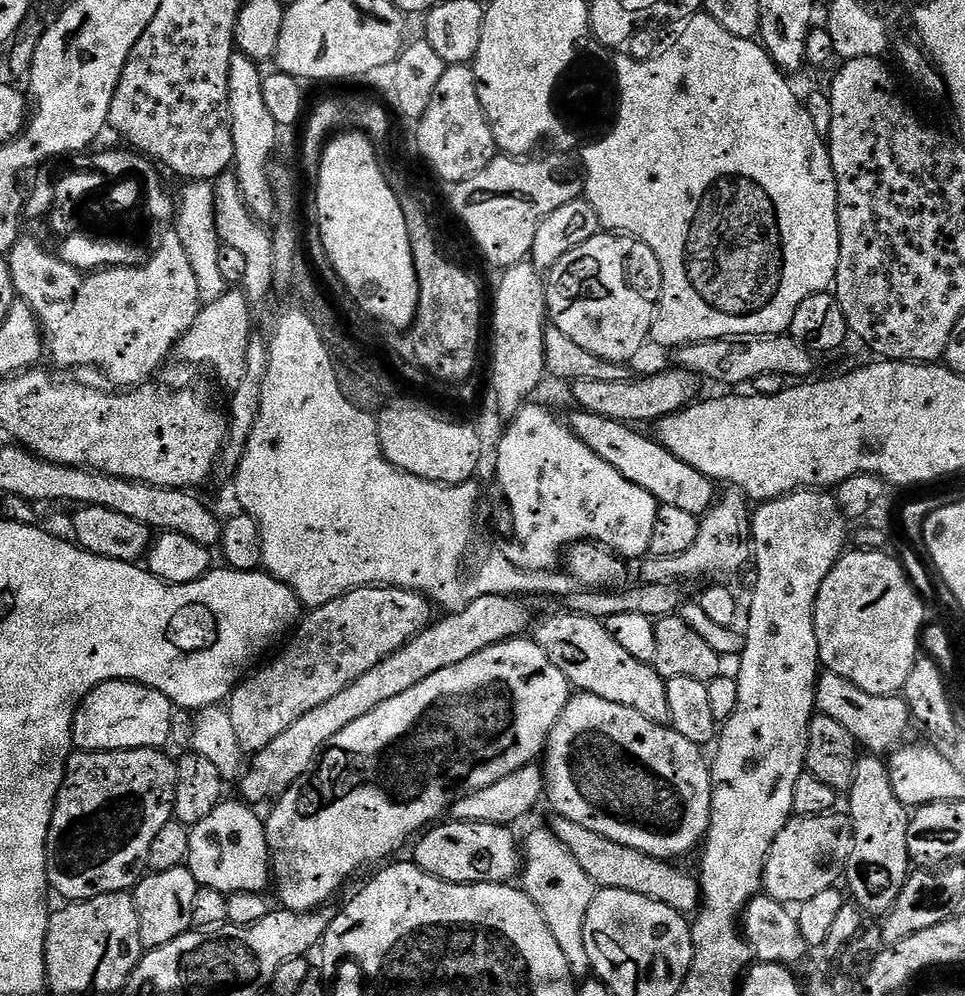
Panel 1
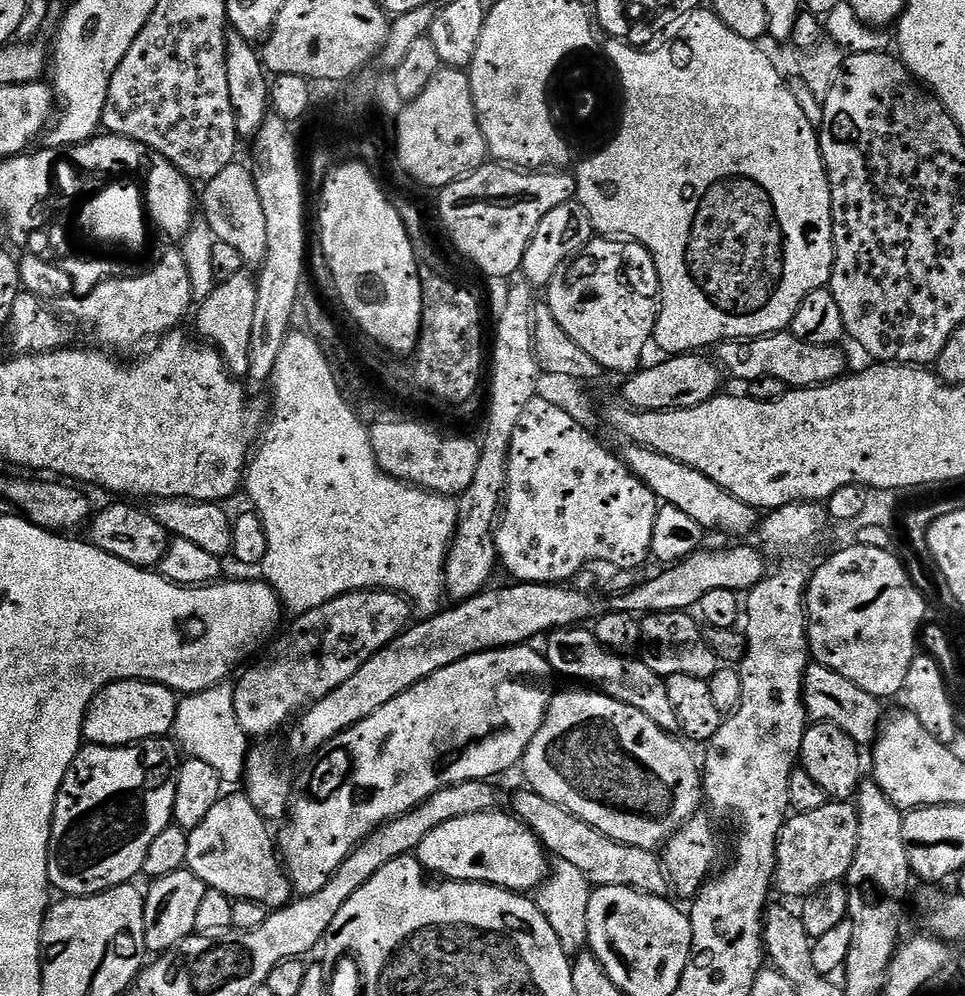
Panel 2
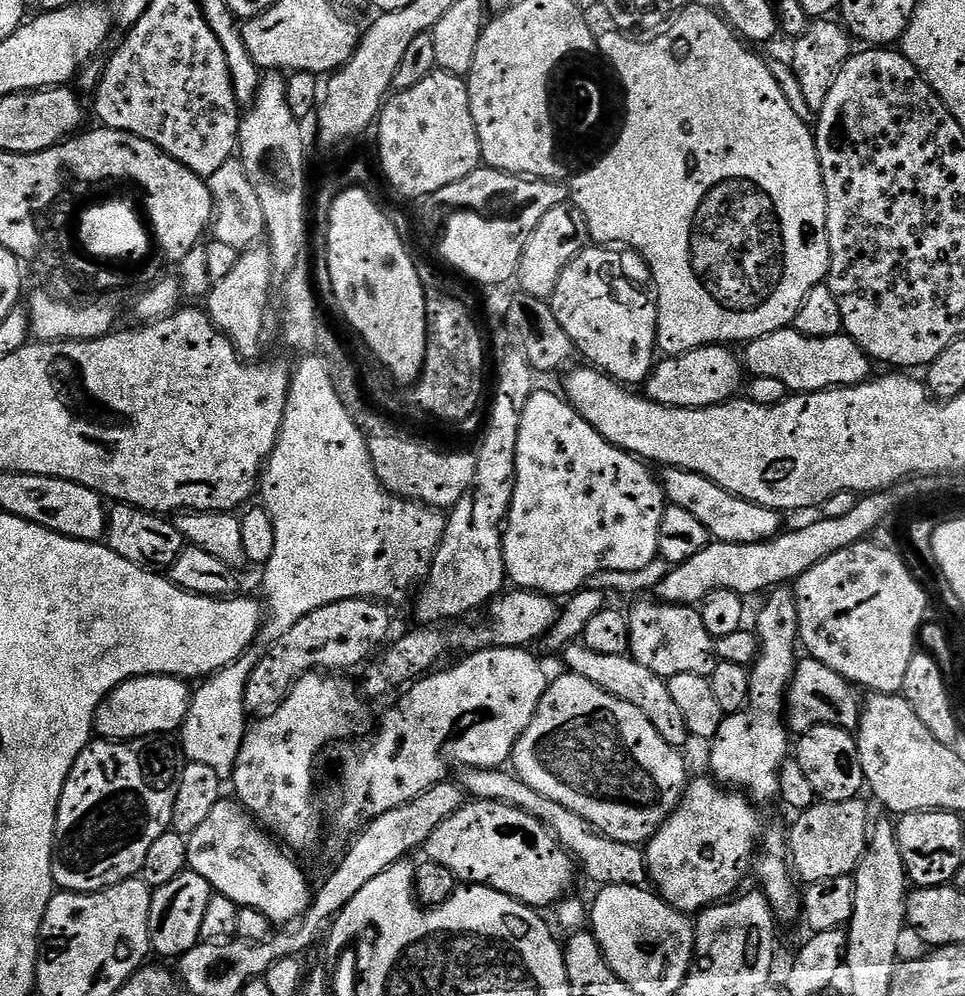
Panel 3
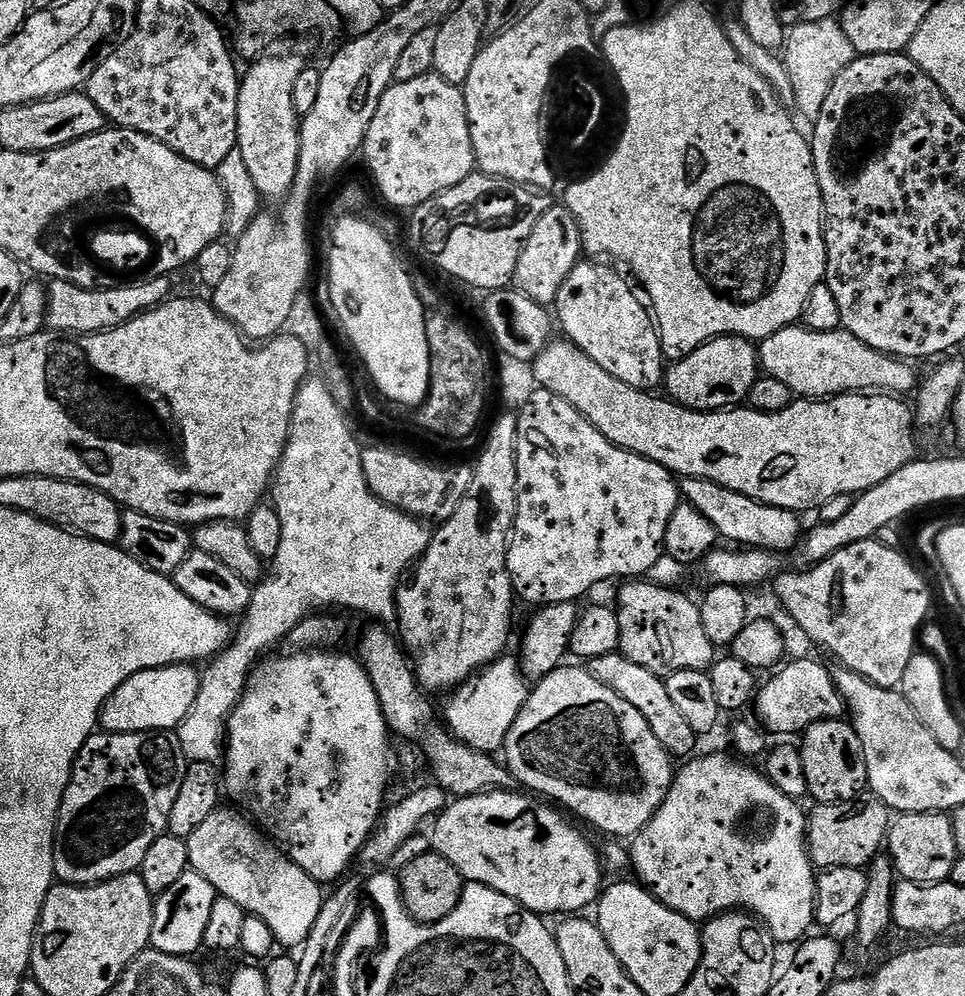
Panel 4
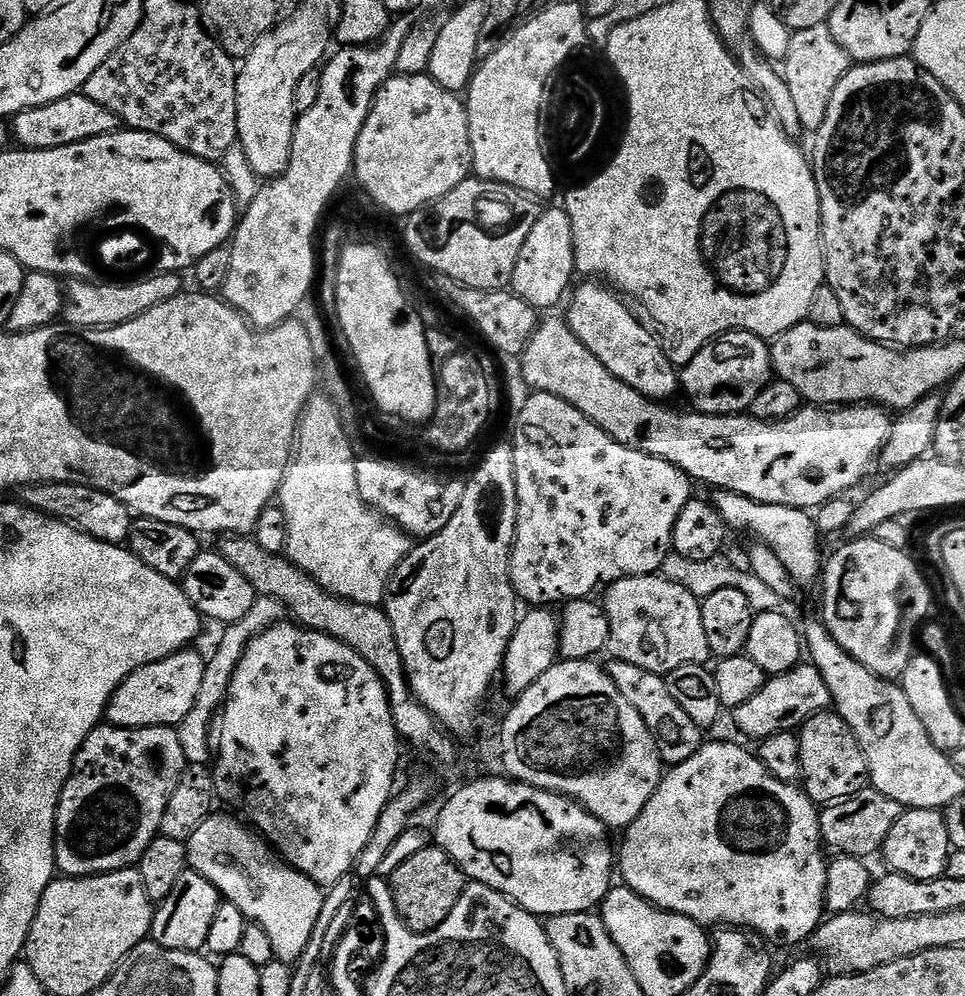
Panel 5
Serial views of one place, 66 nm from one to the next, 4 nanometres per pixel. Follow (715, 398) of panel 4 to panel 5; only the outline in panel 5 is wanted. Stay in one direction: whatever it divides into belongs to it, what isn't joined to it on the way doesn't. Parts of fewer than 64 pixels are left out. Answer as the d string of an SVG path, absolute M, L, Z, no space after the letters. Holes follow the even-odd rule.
M723 332L720 336L714 337L708 344L704 344L702 350L698 350L698 354L694 354L694 358L690 358L690 362L679 369L679 373L680 392L682 396L685 396L692 403L689 405L695 411L699 412L701 416L739 416L747 413L751 409L754 398L758 398L758 394L762 394L762 390L766 390L766 386L772 383L774 379L774 373L772 371L772 350L769 341L762 339L760 336L755 336L749 332Z

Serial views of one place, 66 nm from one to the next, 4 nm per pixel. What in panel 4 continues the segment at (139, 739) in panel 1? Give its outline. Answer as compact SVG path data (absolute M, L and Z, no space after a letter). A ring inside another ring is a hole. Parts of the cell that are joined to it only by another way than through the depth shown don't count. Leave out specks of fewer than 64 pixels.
M171 664L134 674L102 706L99 727L106 732L158 732L179 729L198 698L201 673L191 664Z

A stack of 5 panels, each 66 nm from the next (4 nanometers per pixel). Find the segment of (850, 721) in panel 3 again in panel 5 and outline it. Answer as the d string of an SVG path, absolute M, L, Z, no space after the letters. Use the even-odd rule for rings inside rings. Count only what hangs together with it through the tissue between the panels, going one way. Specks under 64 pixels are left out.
M804 662L786 674L771 677L762 686L762 690L758 690L758 694L750 698L750 702L735 708L731 716L742 735L749 736L753 742L759 742L770 738L770 734L796 732L807 720L831 708L832 695L822 674L818 674L811 662Z

